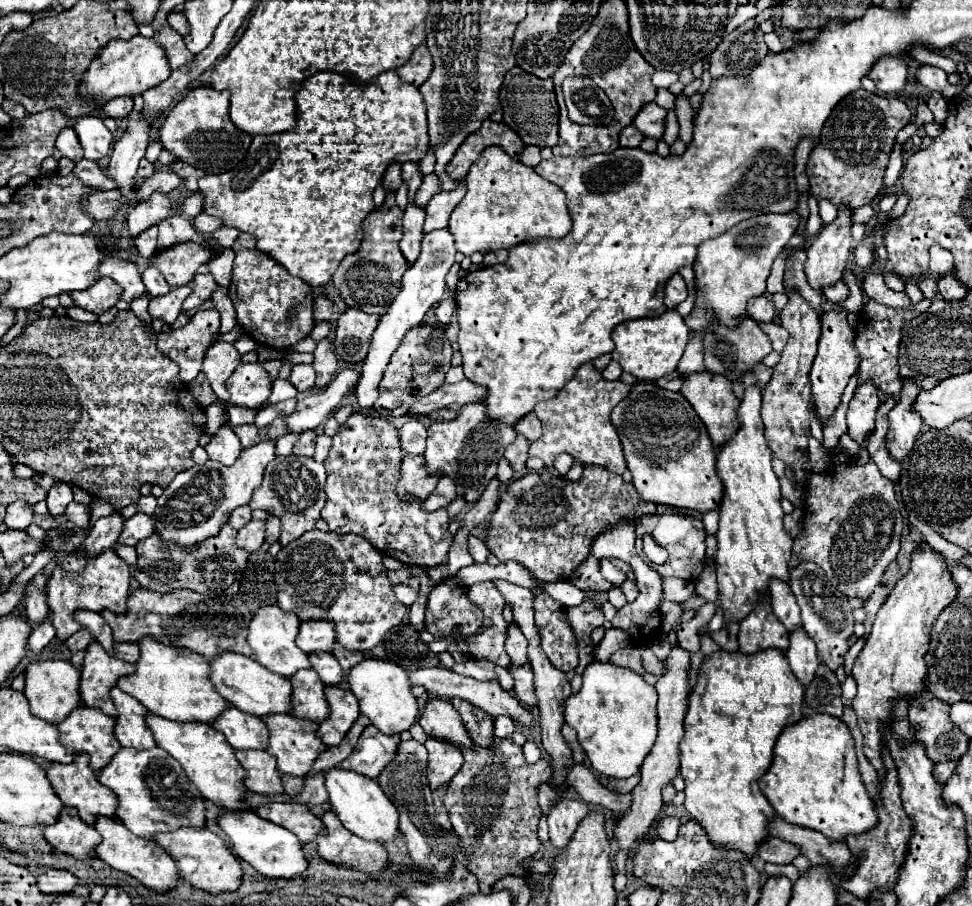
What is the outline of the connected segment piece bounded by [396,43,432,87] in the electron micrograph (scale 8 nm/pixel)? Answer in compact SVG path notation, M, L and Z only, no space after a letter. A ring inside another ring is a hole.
M426 43L418 45L414 49L414 53L410 55L410 59L402 67L396 69L396 73L402 81L408 81L416 87L420 87L428 79L430 71L432 71L432 57L430 57L430 51L428 51Z

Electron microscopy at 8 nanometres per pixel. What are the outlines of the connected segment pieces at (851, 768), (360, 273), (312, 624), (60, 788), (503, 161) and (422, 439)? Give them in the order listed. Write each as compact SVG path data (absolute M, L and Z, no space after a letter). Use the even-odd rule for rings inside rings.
M808 715L790 723L778 737L770 769L758 781L774 811L788 823L816 829L836 841L876 825L874 803L858 773L854 739L838 717Z
M390 189L386 193L382 207L374 209L362 221L364 239L360 249L352 255L346 255L338 265L336 273L332 275L332 285L348 307L374 313L374 315L384 315L384 311L388 311L388 307L392 305L392 299L400 293L400 281L408 267L408 261L404 259L398 247L402 239L402 227L400 227L402 215L404 211L396 203L396 191Z
M326 619L302 621L300 623L300 631L298 631L298 637L296 637L296 645L304 653L332 651L332 643L334 641L336 641L336 637L334 637L334 631L332 631L332 623L328 623Z
M78 753L74 757L72 763L64 765L64 763L50 763L46 775L48 781L54 789L54 793L60 797L60 801L68 807L74 807L80 815L80 819L88 825L92 825L92 819L96 819L96 815L106 815L106 817L114 817L116 811L116 797L112 795L112 791L108 791L108 787L104 787L98 779L96 773L88 767L88 755L86 753Z
M498 145L480 153L480 159L466 175L466 185L468 191L452 211L448 225L456 239L456 249L462 255L510 249L522 241L564 237L570 231L564 191L558 185L544 181L532 167L512 159Z
M410 417L404 427L400 429L400 441L402 441L402 449L410 455L416 453L424 453L424 445L426 445L426 425L418 419L418 417Z

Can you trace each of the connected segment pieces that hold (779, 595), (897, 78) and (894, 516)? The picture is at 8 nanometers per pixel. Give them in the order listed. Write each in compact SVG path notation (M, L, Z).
M770 579L770 595L772 595L774 613L788 627L788 631L800 625L800 607L796 603L790 585L782 579Z
M880 59L876 67L872 67L872 73L868 77L874 81L874 85L882 93L898 93L906 87L906 77L908 77L908 67L904 59Z
M870 459L866 465L836 463L822 473L810 473L804 503L804 533L794 541L794 551L818 563L832 585L848 597L868 601L886 567L900 549L904 521L896 501L894 483Z

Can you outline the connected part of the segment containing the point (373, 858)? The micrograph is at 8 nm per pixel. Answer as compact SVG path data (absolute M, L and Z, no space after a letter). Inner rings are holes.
M324 811L320 819L324 823L324 833L316 837L318 855L338 865L358 867L360 871L370 873L374 879L380 879L380 869L388 863L386 847L378 841L364 841L352 835L336 819L334 811Z

